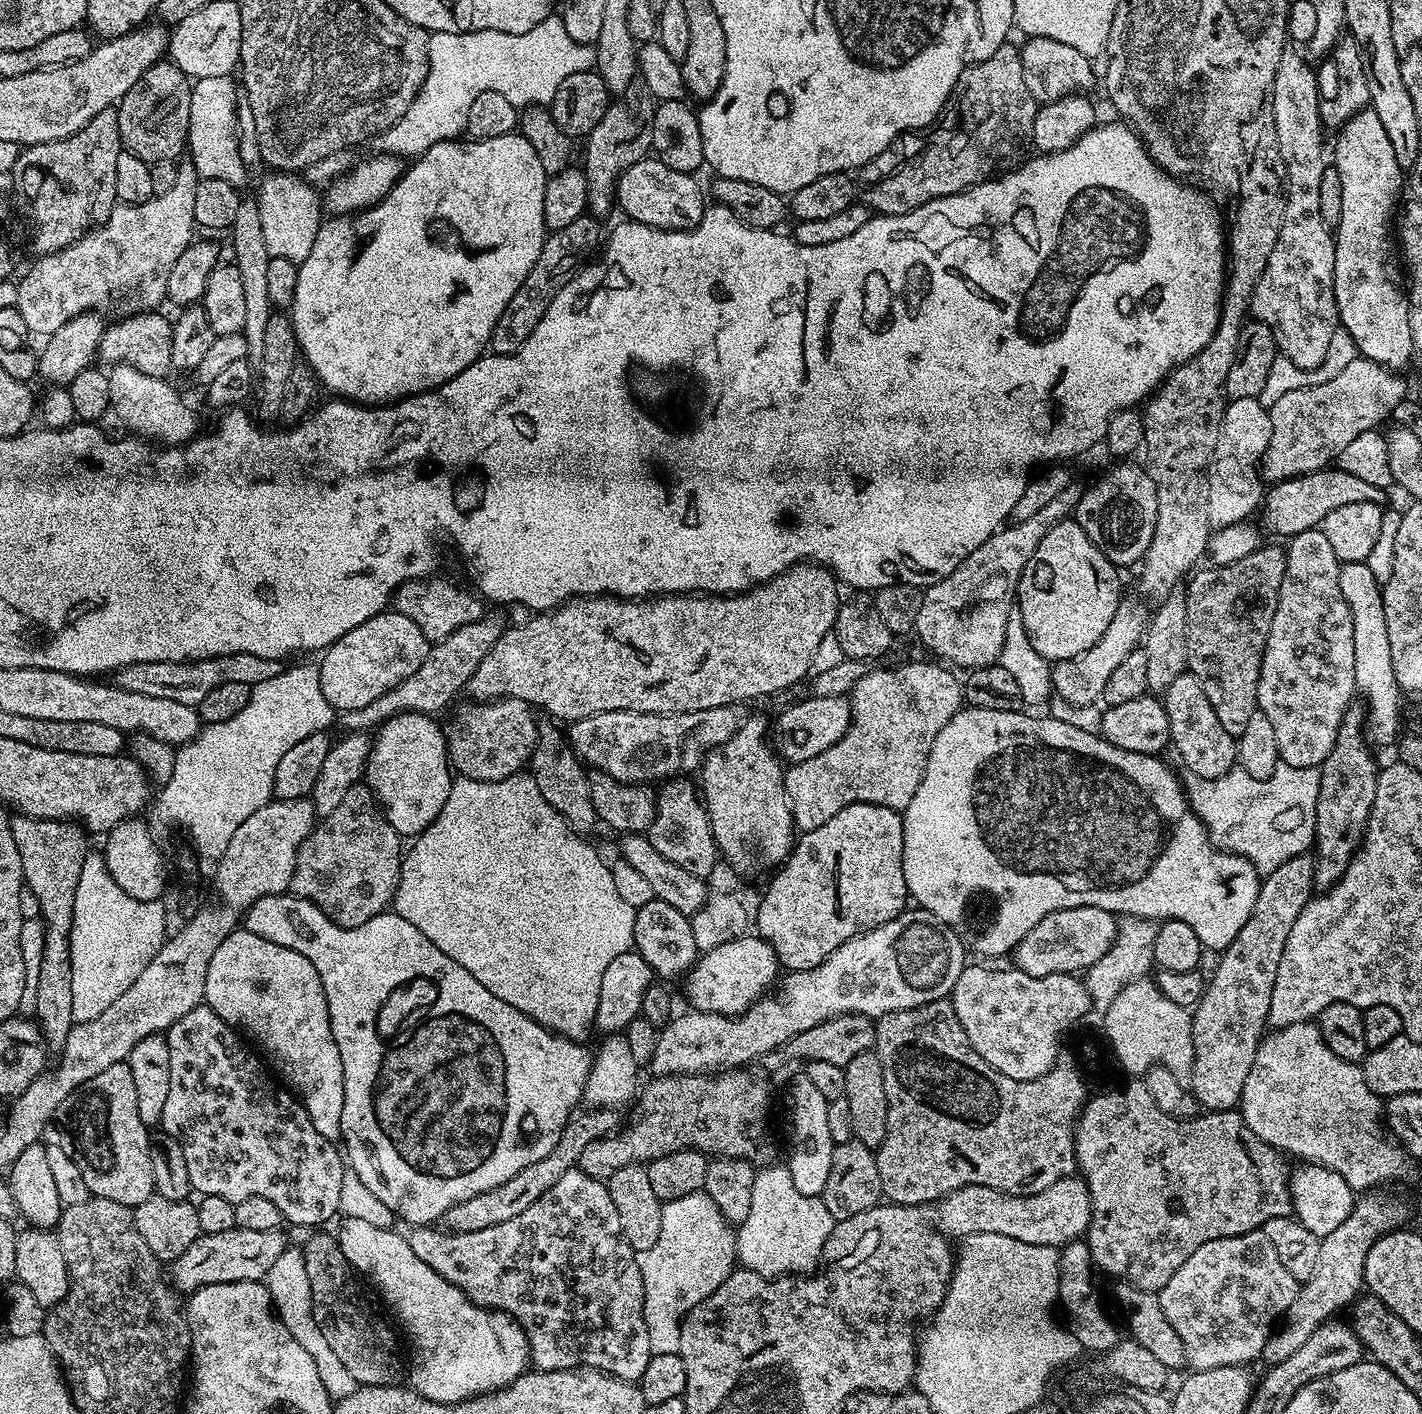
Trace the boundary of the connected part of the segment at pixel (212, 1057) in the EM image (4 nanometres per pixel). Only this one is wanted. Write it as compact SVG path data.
M202 1002L194 1010L190 1010L190 1014L182 1014L182 1018L178 1018L178 1022L171 1024L166 1035L170 1046L170 1091L166 1098L166 1107L162 1110L160 1124L163 1131L169 1132L182 1146L182 1154L186 1154L186 1170L190 1170L193 1193L200 1196L221 1196L233 1202L255 1196L270 1198L270 1202L274 1202L274 1206L278 1206L278 1210L284 1215L284 1219L289 1225L292 1223L324 1226L324 1223L332 1215L337 1215L340 1212L339 1199L343 1174L346 1169L346 1160L341 1149L333 1141L322 1138L322 1134L318 1134L318 1130L314 1130L314 1122L308 1117L308 1111L304 1109L303 1104L294 1099L293 1093L287 1087L276 1088L277 1081L275 1079L272 1081L264 1073L264 1068L260 1065L261 1057L251 1047L248 1049L243 1044L245 1041L238 1035L237 1029L231 1028L225 1020L218 1018L218 1014L214 1014L214 1010Z

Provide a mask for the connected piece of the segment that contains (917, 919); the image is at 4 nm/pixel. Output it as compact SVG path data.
M909 907L890 922L850 938L850 942L842 942L842 946L838 946L838 950L834 950L834 954L830 954L830 958L826 958L818 966L801 972L788 972L785 980L783 977L779 981L780 997L777 1000L761 998L739 1016L723 1016L721 1012L695 1010L687 1010L681 1016L680 1013L673 1015L659 1029L650 1068L656 1076L686 1076L708 1074L725 1066L744 1066L747 1060L759 1061L769 1052L783 1049L787 1040L802 1034L802 1030L810 1030L810 1026L818 1026L818 1022L827 1020L829 1016L857 1012L863 1016L879 1018L891 1012L917 1008L951 997L954 982L958 982L958 974L962 974L966 966L964 944L956 931L953 925L943 924L925 908Z

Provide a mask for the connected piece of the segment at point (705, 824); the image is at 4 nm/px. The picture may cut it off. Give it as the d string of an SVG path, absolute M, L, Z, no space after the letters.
M672 778L663 785L660 796L655 797L656 813L646 833L648 840L662 854L662 858L670 858L674 866L682 866L691 876L708 878L716 868L718 853L712 823L708 821L708 810L697 785L681 778Z

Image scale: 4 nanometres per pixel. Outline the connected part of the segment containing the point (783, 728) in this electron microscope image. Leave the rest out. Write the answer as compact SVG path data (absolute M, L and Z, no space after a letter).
M809 695L807 699L790 705L777 718L776 724L774 720L774 727L770 732L770 740L774 745L775 751L778 753L779 759L787 762L789 765L801 764L806 762L806 758L814 758L818 754L822 754L822 750L830 750L830 746L834 746L839 742L846 735L849 728L852 727L852 705L844 696L822 698L821 696Z

